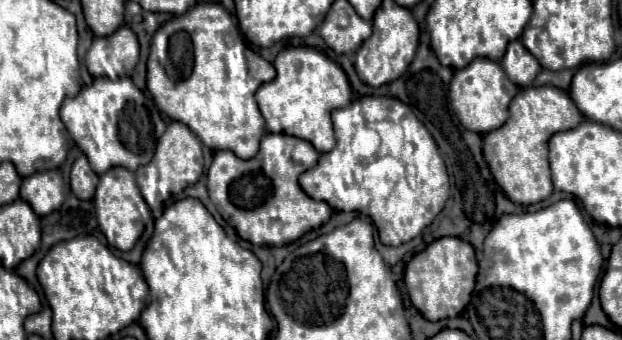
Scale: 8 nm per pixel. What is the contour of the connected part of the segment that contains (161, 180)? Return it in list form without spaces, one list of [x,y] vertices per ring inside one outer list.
[[[170,122],[156,146],[156,154],[154,154],[152,162],[148,166],[140,166],[140,170],[136,170],[136,182],[138,182],[144,200],[150,206],[150,210],[154,210],[154,214],[160,216],[164,202],[170,200],[172,196],[180,194],[184,188],[194,186],[198,182],[198,178],[202,176],[202,172],[204,172],[202,142],[182,122]]]

